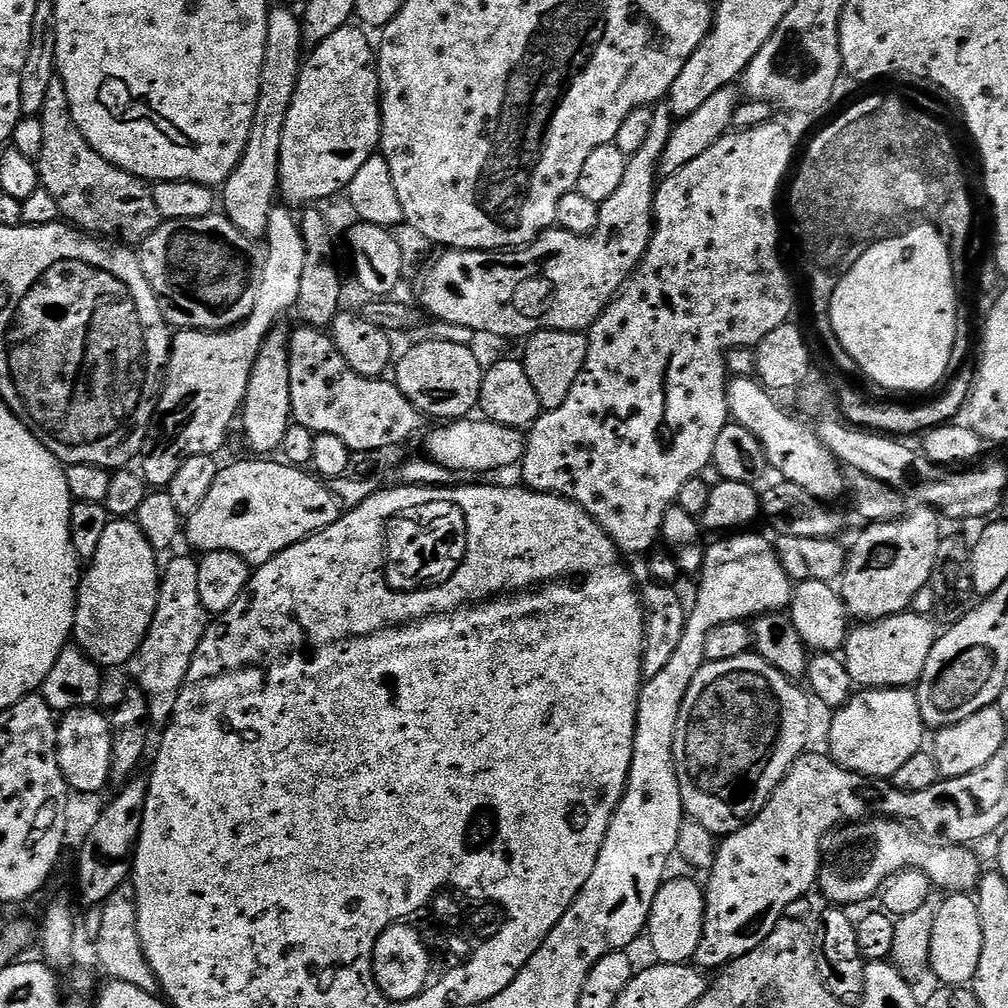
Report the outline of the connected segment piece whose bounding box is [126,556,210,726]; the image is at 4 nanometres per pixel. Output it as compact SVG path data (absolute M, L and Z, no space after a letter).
M176 556L168 564L165 563L161 571L161 582L158 596L158 606L155 607L154 618L146 638L140 644L138 651L131 657L126 668L133 683L143 690L148 702L149 721L157 726L168 723L174 710L181 686L184 685L185 676L189 672L190 662L196 653L198 642L204 637L205 630L210 623L210 614L202 606L198 595L198 564L193 557Z

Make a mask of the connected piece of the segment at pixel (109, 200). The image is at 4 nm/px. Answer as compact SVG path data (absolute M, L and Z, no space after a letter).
M53 78L50 82L50 90L46 90L46 102L42 106L39 118L42 122L42 154L38 161L40 182L43 188L54 197L54 202L58 202L61 217L69 225L89 234L99 234L101 237L111 238L116 242L145 240L162 222L158 206L154 206L151 187L139 176L114 166L106 158L102 158L102 154L98 154L88 145L86 138L80 133L74 122L68 95L64 84L58 78Z

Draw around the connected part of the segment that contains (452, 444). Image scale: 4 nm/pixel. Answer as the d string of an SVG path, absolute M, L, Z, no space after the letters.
M461 418L451 422L441 423L440 428L436 428L424 440L424 448L427 459L433 460L436 464L441 464L453 474L459 472L496 472L499 468L508 468L519 465L524 458L524 446L526 436L521 429L507 428L501 424L495 424L493 420L483 418Z

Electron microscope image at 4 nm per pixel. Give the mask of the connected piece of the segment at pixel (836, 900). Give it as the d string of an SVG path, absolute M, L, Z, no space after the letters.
M869 818L859 822L848 822L835 829L827 837L826 855L823 857L818 875L818 892L825 896L827 903L832 906L849 906L860 904L879 893L886 878L907 868L917 868L926 874L937 889L945 888L948 894L968 894L975 889L982 875L980 868L981 857L968 846L941 846L921 838L911 827L905 826L898 820Z

